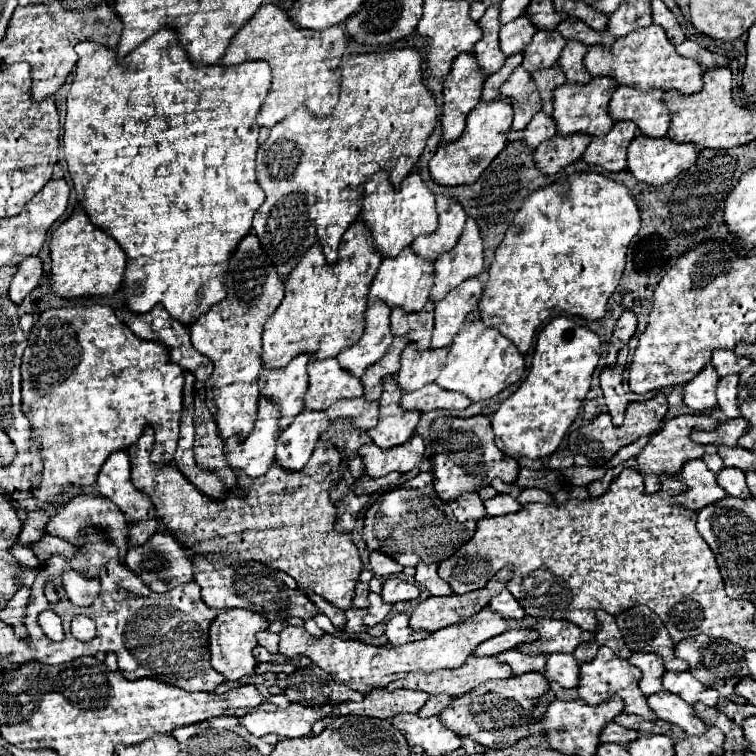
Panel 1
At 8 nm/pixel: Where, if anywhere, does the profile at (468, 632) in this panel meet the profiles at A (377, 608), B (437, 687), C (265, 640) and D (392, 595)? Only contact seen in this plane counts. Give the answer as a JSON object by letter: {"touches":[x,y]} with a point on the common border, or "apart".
{"A":"apart","B":{"touches":[442,668]},"C":{"touches":[278,643]},"D":"apart"}

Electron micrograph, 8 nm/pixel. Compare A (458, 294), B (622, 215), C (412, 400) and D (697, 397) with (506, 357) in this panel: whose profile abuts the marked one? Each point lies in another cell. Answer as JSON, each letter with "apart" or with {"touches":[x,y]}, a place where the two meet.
{"A":{"touches":[456,334]},"B":{"touches":[502,334]},"C":{"touches":[453,391]},"D":"apart"}

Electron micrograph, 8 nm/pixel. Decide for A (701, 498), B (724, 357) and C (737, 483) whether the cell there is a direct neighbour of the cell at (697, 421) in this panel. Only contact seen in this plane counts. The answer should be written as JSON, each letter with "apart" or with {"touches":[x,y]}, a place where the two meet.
{"A":{"touches":[687,462]},"B":"apart","C":"apart"}

